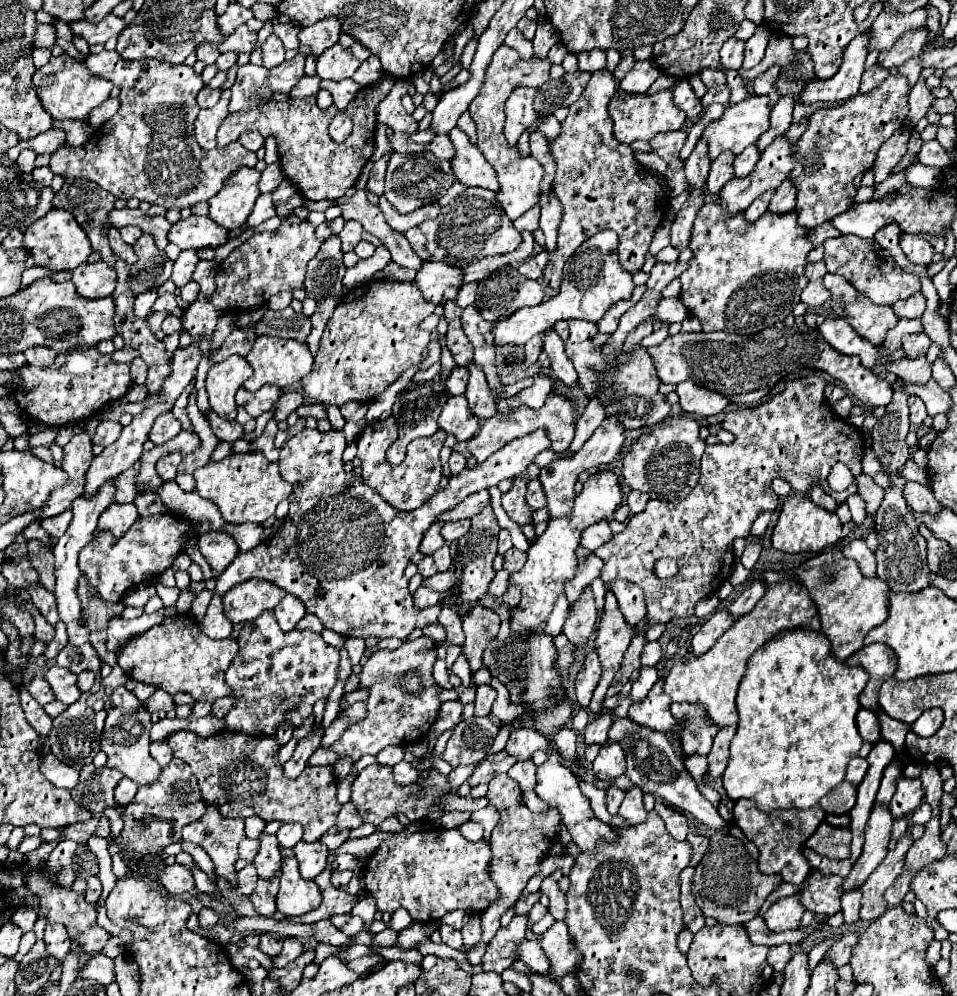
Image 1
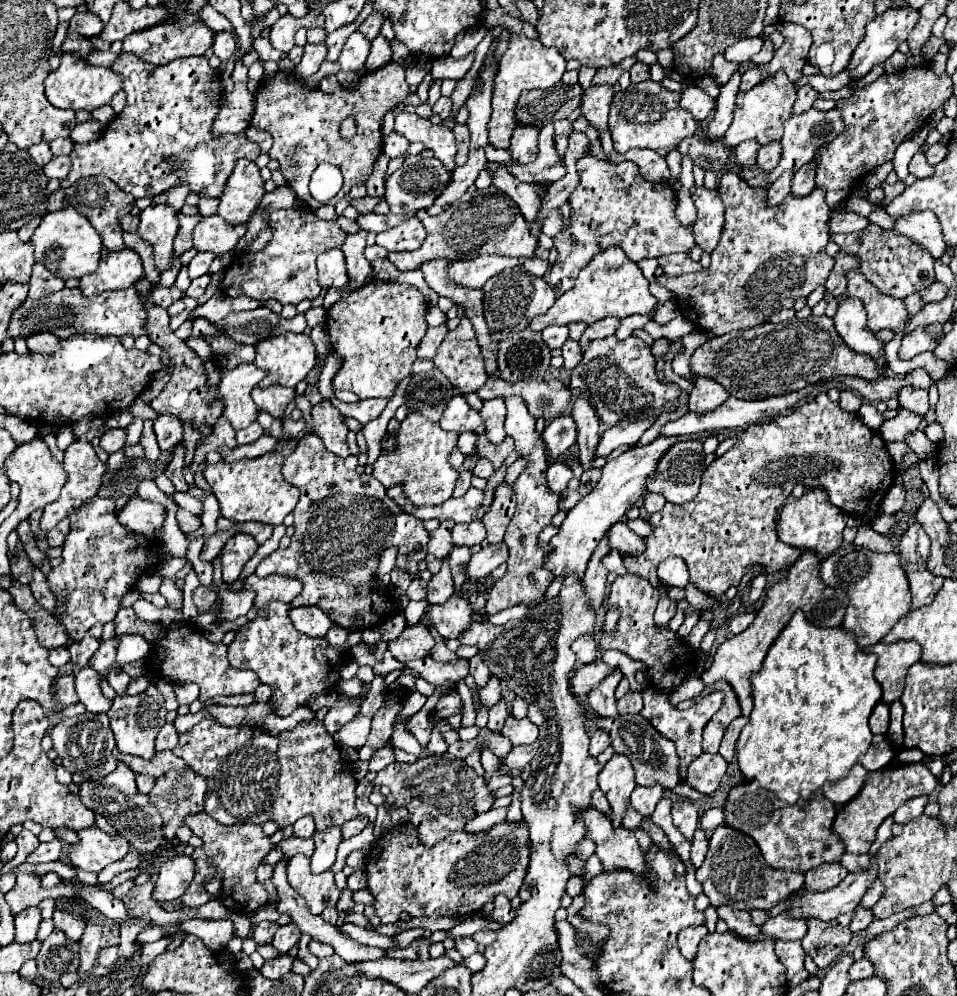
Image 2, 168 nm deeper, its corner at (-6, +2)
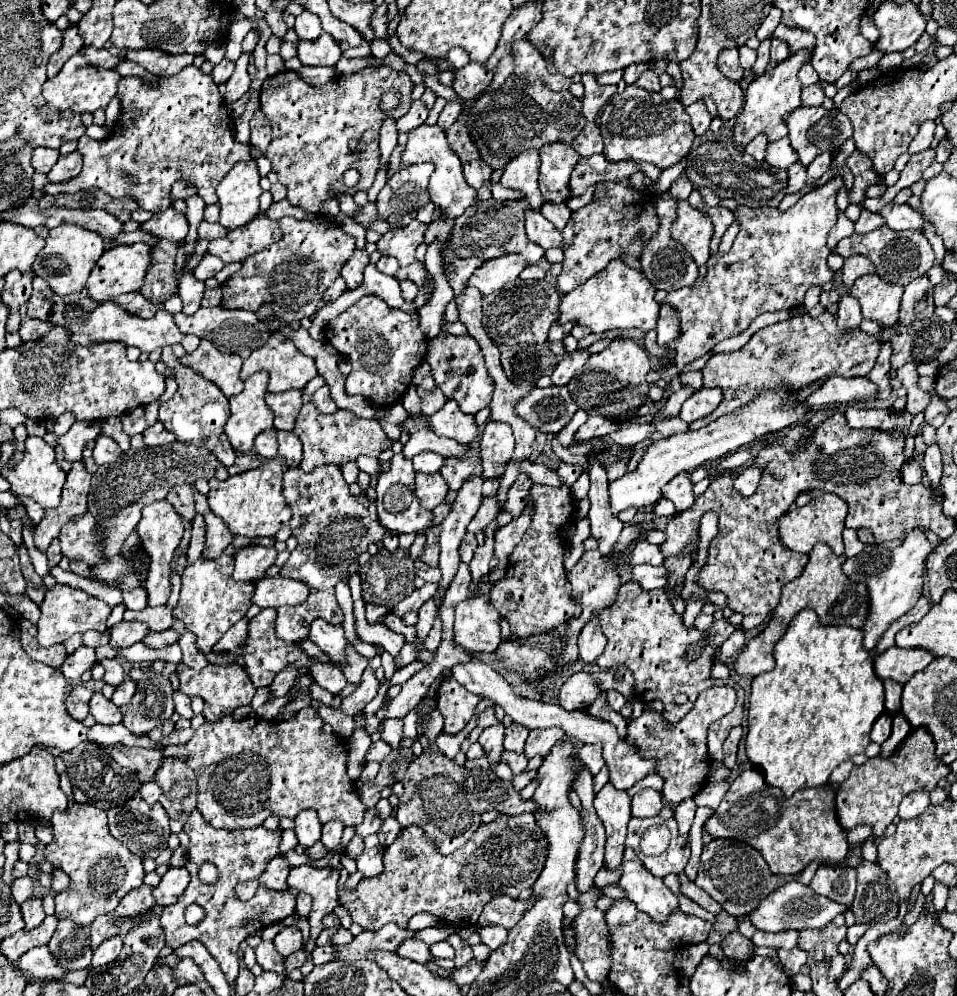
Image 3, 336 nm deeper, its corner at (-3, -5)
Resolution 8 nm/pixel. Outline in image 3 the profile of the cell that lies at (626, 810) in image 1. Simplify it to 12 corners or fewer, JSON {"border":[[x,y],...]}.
{"border":[[641,789],[633,795],[633,817],[655,817],[663,807],[661,793]]}

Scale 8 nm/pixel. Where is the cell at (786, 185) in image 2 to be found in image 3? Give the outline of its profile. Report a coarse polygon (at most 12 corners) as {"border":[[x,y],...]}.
{"border":[[805,167],[787,169],[787,193],[797,193],[805,187]]}

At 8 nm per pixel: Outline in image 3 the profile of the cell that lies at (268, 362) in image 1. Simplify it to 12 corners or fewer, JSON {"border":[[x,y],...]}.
{"border":[[271,333],[241,369],[265,369],[267,391],[303,389],[317,377],[315,359],[285,335]]}

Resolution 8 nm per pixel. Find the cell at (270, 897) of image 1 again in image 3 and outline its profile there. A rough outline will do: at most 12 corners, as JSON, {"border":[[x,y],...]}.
{"border":[[271,941],[255,949],[257,963],[265,971],[287,975],[283,957]]}

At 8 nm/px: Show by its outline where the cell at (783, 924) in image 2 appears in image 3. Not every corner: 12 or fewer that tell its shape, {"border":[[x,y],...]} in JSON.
{"border":[[757,931],[751,943],[793,949],[799,931]]}

